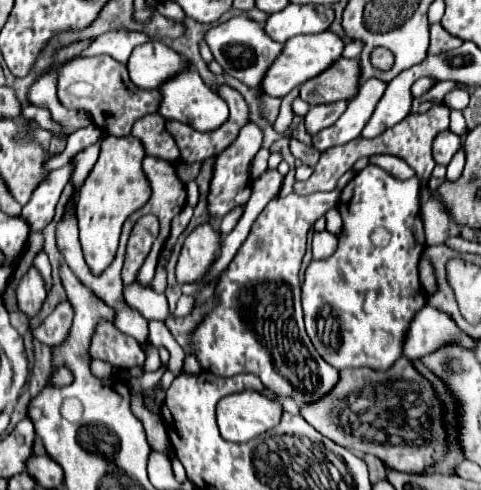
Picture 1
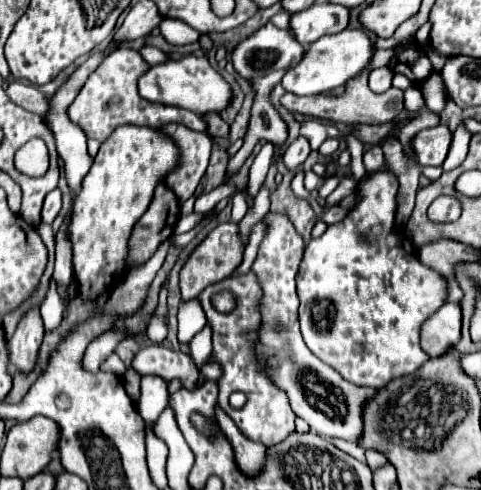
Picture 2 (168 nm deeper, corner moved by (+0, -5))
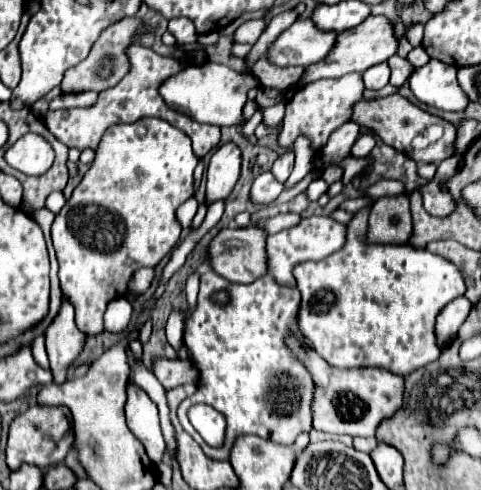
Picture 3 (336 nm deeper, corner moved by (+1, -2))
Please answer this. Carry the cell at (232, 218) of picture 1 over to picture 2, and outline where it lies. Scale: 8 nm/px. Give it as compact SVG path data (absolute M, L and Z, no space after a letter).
M266 143L262 147L262 151L256 155L252 167L250 167L250 175L248 175L248 195L250 197L256 197L264 179L266 179L266 173L270 169L270 163L272 163L272 155L274 155L274 145Z

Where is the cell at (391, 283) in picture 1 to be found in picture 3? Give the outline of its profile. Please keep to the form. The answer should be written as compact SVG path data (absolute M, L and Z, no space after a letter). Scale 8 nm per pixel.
M363 208L349 222L343 250L323 260L301 262L295 266L293 276L303 298L299 328L309 346L335 368L381 366L395 374L407 376L413 370L427 366L441 354L435 342L435 318L445 304L465 294L465 280L453 262L431 254L427 248L415 248L411 244L393 246L365 242L367 216L369 208Z

